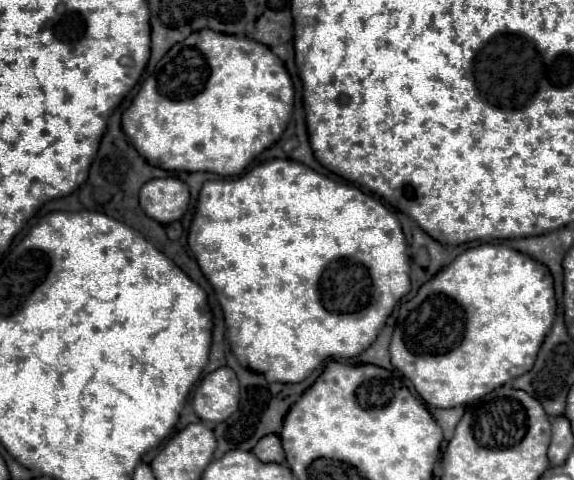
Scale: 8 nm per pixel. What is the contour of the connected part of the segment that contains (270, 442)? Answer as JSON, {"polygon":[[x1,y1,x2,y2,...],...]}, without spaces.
{"polygon":[[276,434,264,436,252,450,256,454,258,460,262,462,274,462,274,464,282,464,284,462,284,450,280,444,280,438]]}

